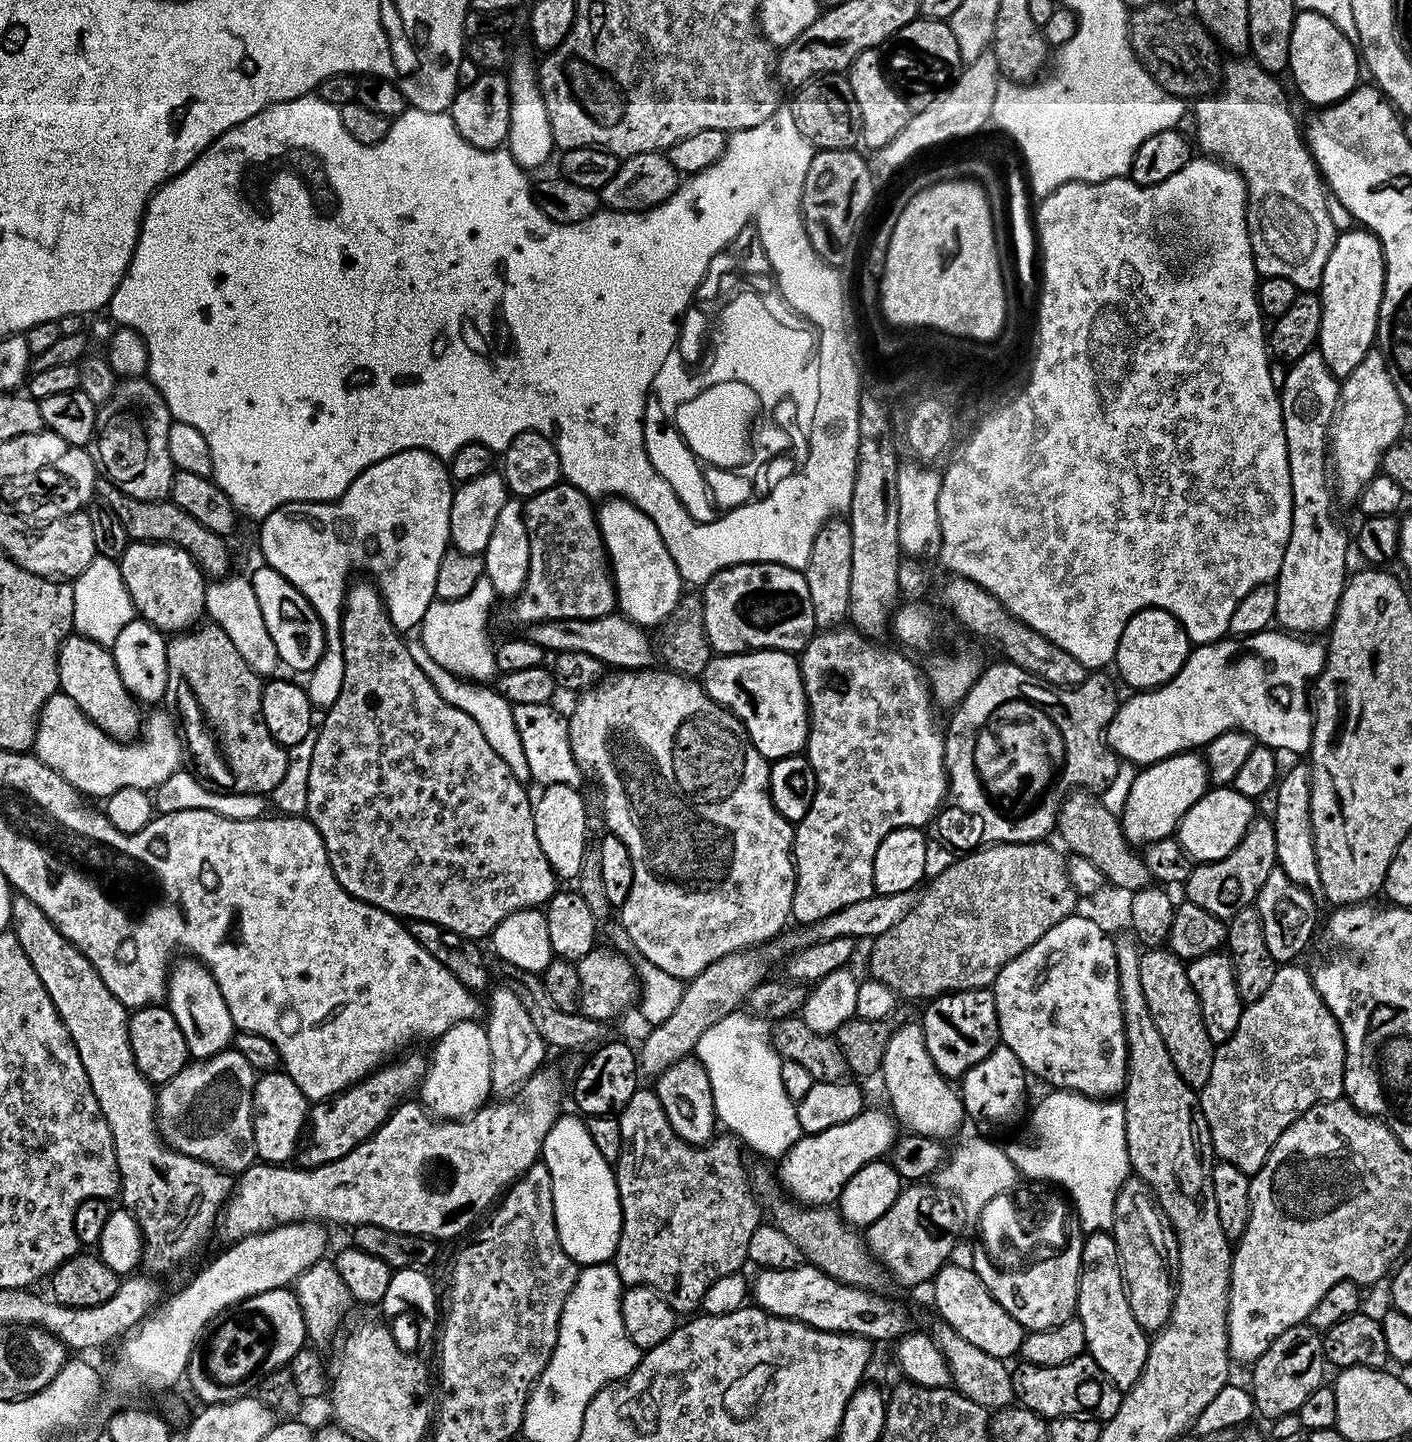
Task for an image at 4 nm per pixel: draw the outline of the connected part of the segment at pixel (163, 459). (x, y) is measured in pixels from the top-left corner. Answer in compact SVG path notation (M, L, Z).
M124 378L116 385L112 399L107 401L106 408L112 413L103 417L94 440L94 452L98 457L103 475L118 486L126 495L139 500L162 500L172 491L172 459L168 445L168 431L174 423L170 410L160 391L147 378Z

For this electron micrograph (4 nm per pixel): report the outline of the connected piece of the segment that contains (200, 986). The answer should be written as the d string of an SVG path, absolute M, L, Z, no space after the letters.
M195 958L184 959L188 960L177 959L171 965L166 1006L174 1014L174 1022L178 1022L182 1038L186 1038L189 1057L193 1061L209 1060L214 1054L229 1051L238 1029L230 1018L230 1006L226 1006L226 998L222 998L218 982L212 977L212 971Z

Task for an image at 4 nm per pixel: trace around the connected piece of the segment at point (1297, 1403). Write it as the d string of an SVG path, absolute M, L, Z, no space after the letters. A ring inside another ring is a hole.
M1307 1322L1282 1330L1278 1338L1254 1361L1252 1368L1251 1396L1255 1411L1268 1420L1280 1420L1283 1416L1299 1413L1302 1402L1314 1394L1324 1383L1324 1337Z

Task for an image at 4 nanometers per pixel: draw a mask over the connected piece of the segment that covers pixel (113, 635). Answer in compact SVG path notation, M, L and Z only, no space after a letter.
M97 555L90 566L86 566L86 570L82 570L82 574L71 581L71 585L74 590L73 629L94 642L111 646L136 616L136 607L126 590L126 582L122 582L119 563Z

